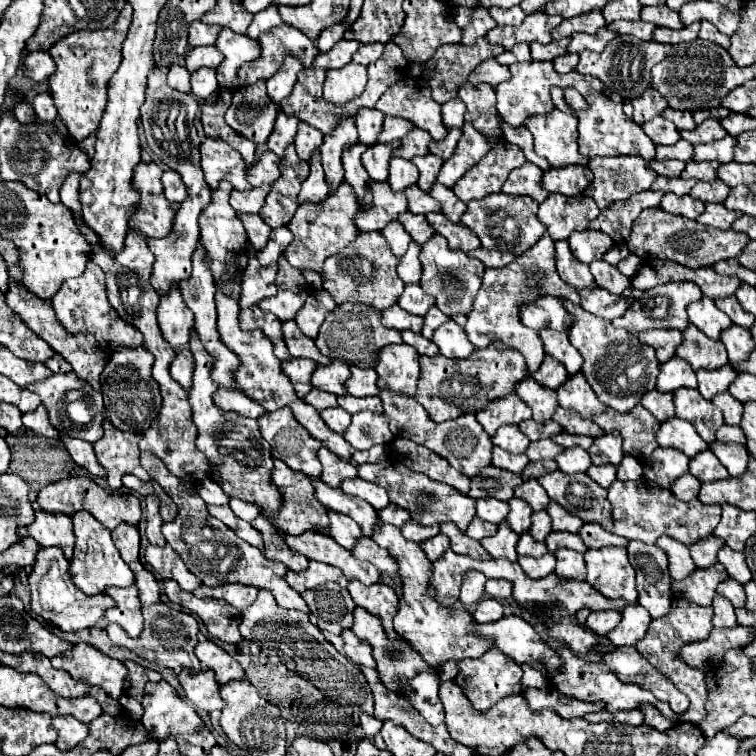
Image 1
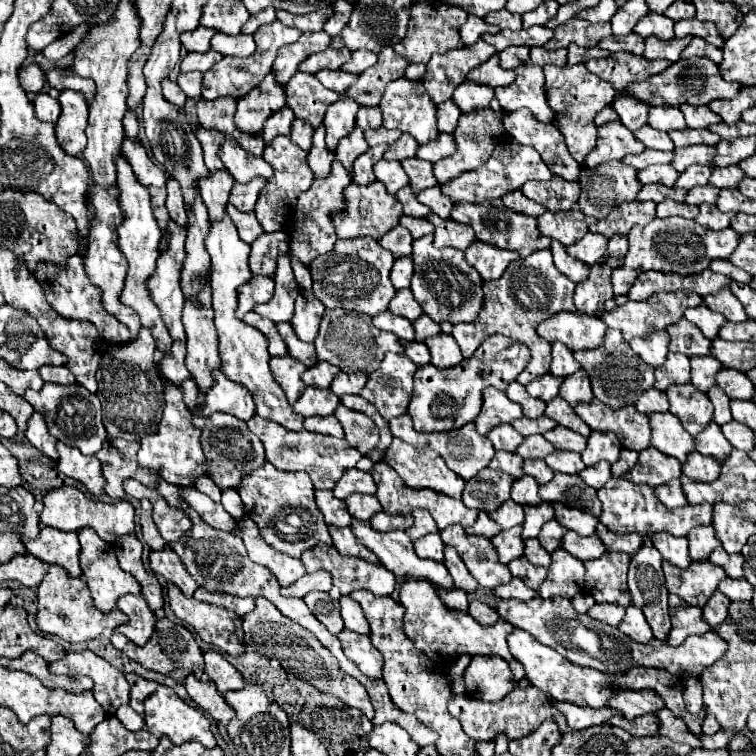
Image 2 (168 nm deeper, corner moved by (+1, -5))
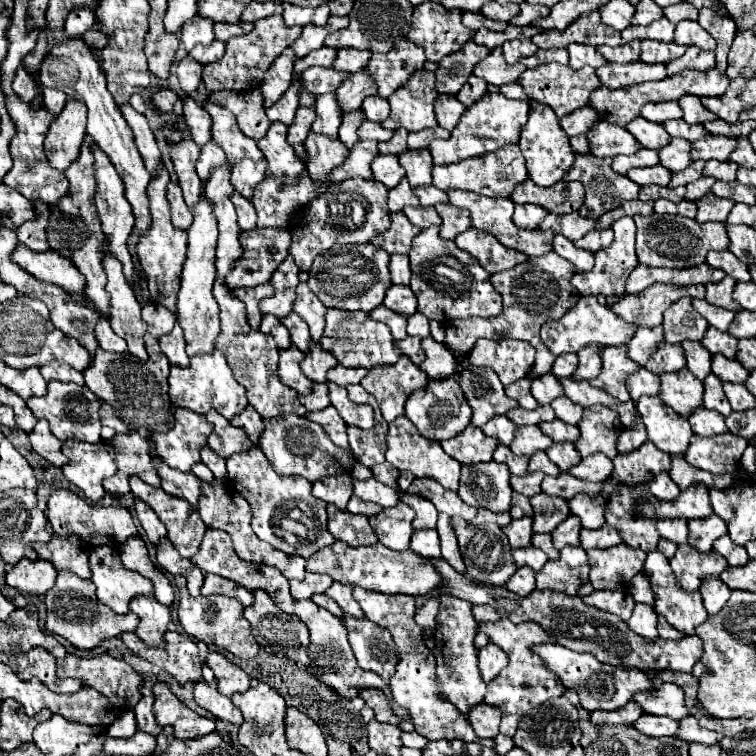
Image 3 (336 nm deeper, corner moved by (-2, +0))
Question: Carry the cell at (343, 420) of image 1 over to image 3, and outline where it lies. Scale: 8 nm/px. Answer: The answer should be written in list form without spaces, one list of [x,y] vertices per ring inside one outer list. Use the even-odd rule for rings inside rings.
[[[329,406],[329,408],[321,410],[321,412],[307,412],[305,418],[311,420],[311,422],[321,424],[323,430],[329,434],[329,438],[335,440],[335,444],[339,444],[343,448],[349,448],[347,424],[343,422],[343,418],[337,414],[337,410],[333,406]]]

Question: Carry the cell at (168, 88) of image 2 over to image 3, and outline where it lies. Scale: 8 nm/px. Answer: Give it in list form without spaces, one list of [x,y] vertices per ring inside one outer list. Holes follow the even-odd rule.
[[[161,88],[161,90],[155,92],[155,96],[153,96],[153,106],[155,106],[157,110],[161,110],[161,112],[171,112],[173,106],[175,106],[175,102],[177,102],[177,98],[179,98],[179,94],[177,94],[175,90],[171,90],[171,88]]]

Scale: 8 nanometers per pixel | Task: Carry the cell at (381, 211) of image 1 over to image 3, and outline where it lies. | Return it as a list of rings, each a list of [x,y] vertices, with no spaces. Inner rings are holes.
[[[343,180],[339,184],[331,184],[323,196],[311,200],[305,208],[303,226],[299,232],[291,232],[293,242],[289,254],[295,258],[299,270],[307,272],[313,264],[313,258],[333,244],[363,244],[371,242],[377,234],[389,228],[391,216],[387,208],[389,188],[379,184],[377,180]]]

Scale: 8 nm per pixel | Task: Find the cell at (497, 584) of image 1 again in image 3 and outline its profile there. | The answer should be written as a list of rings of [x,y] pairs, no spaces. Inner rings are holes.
[[[527,566],[519,568],[519,570],[511,576],[511,580],[507,582],[507,588],[509,588],[511,592],[519,594],[521,598],[527,596],[527,594],[531,594],[531,592],[535,590],[535,572],[533,572],[531,568],[527,568]]]

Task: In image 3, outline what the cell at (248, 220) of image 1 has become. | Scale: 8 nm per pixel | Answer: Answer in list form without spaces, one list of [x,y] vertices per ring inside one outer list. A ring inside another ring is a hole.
[[[233,192],[231,202],[235,204],[235,210],[237,210],[237,222],[239,222],[239,228],[241,228],[241,230],[251,230],[251,228],[255,228],[257,214],[255,214],[253,204],[251,204],[249,200],[245,200],[239,192]]]

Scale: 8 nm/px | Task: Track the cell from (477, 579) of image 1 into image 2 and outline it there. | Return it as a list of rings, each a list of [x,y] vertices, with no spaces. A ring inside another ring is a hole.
[[[444,547],[444,565],[448,569],[448,573],[454,579],[454,585],[466,593],[474,593],[476,591],[476,579],[468,573],[466,565],[462,563],[462,559],[458,557],[458,551],[454,547]]]

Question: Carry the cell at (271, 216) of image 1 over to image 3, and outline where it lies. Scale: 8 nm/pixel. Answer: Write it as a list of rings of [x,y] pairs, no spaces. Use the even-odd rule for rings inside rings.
[[[273,122],[267,136],[263,140],[259,140],[257,144],[269,162],[267,176],[281,180],[283,184],[299,182],[299,176],[305,170],[305,162],[297,156],[295,148],[291,144],[287,144],[287,126],[285,124]]]

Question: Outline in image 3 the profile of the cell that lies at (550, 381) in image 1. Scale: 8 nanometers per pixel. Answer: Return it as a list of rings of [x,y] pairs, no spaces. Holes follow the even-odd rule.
[[[547,372],[533,380],[531,392],[539,404],[551,404],[555,398],[563,396],[563,386],[555,374]]]

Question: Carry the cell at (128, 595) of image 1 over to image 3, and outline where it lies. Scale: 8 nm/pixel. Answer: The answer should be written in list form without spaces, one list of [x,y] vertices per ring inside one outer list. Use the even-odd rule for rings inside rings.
[[[139,596],[129,604],[131,612],[139,616],[139,626],[135,634],[147,646],[161,646],[163,634],[169,626],[169,608],[159,604],[153,596]]]

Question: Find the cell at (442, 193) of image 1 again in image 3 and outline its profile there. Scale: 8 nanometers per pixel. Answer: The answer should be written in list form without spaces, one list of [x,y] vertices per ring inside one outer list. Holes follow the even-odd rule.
[[[421,186],[413,190],[415,196],[421,200],[421,206],[435,206],[435,204],[447,204],[447,192],[435,188],[435,186]]]

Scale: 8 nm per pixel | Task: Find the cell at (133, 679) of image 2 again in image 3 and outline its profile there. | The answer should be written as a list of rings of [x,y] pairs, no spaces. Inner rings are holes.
[[[141,684],[141,700],[139,704],[135,706],[135,716],[137,716],[137,724],[139,724],[139,730],[143,732],[149,732],[153,736],[157,736],[161,732],[161,726],[157,726],[155,718],[153,718],[153,690],[147,686],[147,684]]]

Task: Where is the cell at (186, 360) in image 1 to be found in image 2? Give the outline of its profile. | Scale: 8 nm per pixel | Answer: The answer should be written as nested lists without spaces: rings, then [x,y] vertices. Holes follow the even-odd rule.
[[[174,341],[170,351],[160,359],[158,363],[158,369],[160,369],[160,375],[166,379],[166,381],[172,381],[174,385],[180,385],[182,381],[188,379],[188,369],[184,365],[184,357],[186,357],[186,349],[184,349],[184,343],[180,341]]]

